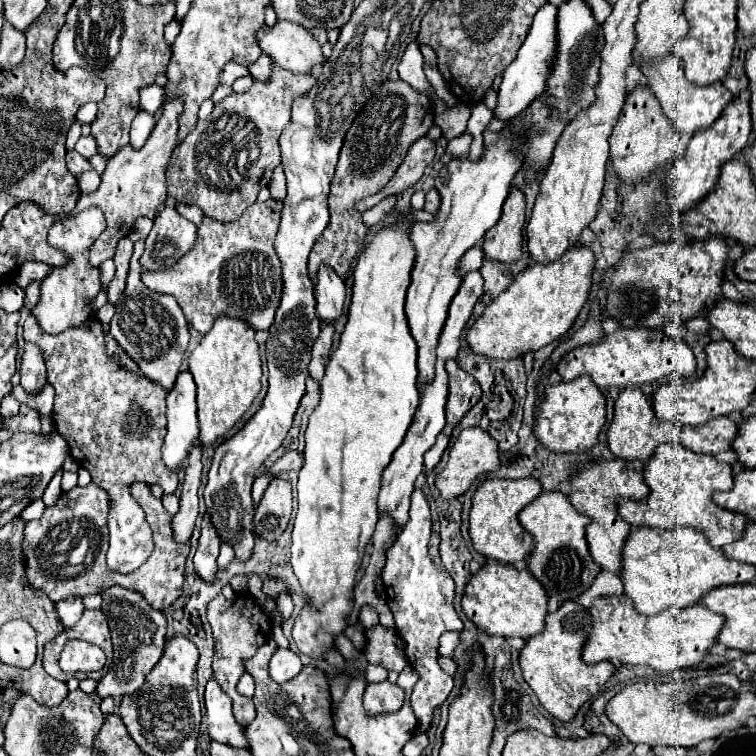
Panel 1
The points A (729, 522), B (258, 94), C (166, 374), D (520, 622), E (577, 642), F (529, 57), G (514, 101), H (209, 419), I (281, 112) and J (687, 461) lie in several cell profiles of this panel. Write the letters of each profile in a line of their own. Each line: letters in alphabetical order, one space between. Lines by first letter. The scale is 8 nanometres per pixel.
A J
B I
C
D
E
F G
H

